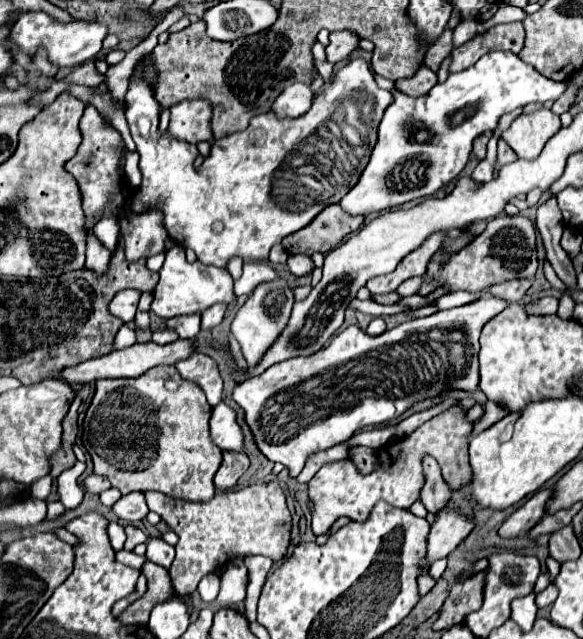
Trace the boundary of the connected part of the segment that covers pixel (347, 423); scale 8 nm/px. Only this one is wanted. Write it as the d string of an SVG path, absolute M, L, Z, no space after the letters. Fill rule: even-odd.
M481 297L475 303L437 311L425 319L413 319L397 325L383 335L371 337L359 327L351 325L331 339L327 347L309 357L293 357L269 367L263 375L247 379L233 391L233 401L245 411L245 421L251 427L259 451L273 463L283 463L291 477L297 477L305 467L309 455L349 441L361 427L383 425L403 415L411 405L421 399L461 389L473 393L479 385L479 335L485 323L499 315L509 303L499 297ZM461 347L469 351L459 353Z

